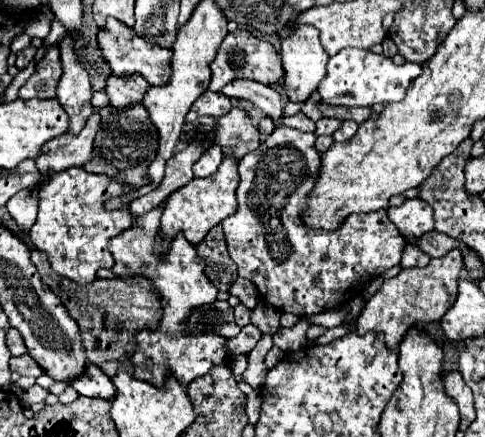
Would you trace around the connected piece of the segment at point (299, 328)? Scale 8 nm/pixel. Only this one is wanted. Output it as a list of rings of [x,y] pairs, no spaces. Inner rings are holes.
[[[300,318],[300,322],[292,328],[280,328],[274,334],[274,344],[284,350],[284,352],[292,352],[298,348],[306,346],[306,330],[310,328],[310,322],[306,318]]]

